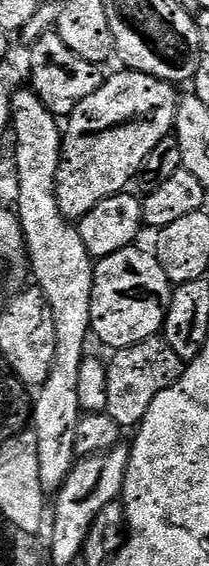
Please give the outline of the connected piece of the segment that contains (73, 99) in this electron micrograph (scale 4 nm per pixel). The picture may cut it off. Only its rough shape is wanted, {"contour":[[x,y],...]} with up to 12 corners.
{"contour":[[56,31],[28,53],[31,88],[68,118],[105,82]]}

